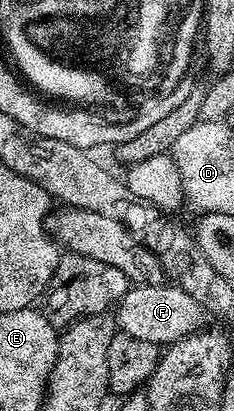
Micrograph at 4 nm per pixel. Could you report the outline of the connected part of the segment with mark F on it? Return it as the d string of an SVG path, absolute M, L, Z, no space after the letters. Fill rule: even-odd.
M175 283L135 284L116 306L117 328L125 336L157 341L164 347L169 346L180 337L187 337L189 333L199 332L200 326L203 324L203 322L201 323L202 316L204 316L203 310L196 299Z

